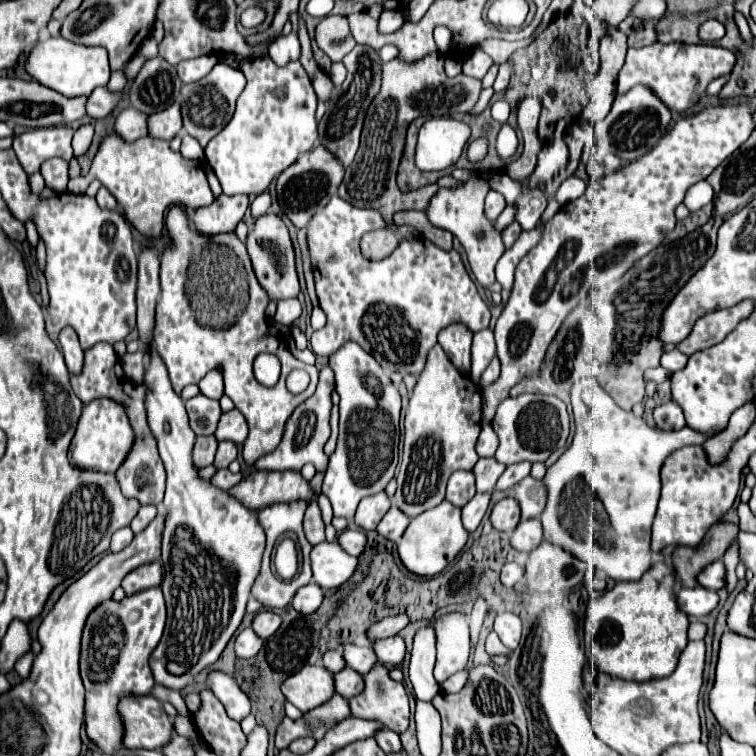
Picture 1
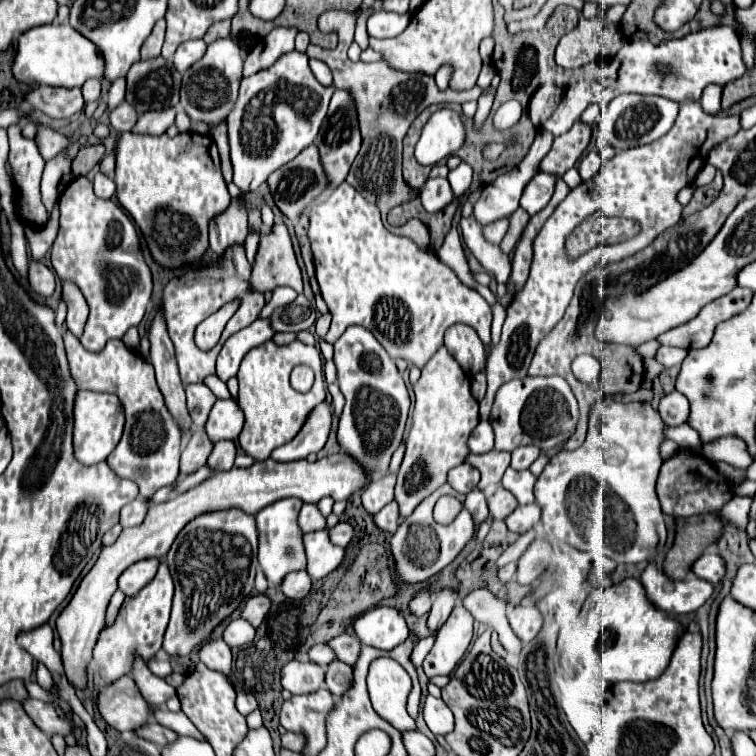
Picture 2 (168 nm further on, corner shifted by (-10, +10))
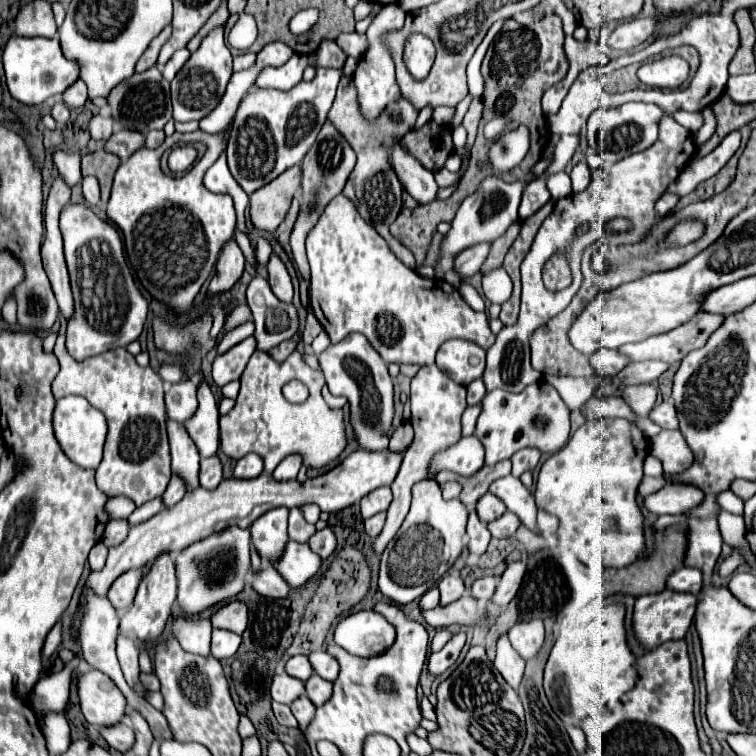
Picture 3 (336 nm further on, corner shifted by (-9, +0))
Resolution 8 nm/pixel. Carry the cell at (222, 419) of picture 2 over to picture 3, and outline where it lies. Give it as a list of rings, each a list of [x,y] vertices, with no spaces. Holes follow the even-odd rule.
[[[202,380],[202,382],[198,382],[198,408],[196,408],[194,416],[184,422],[184,428],[186,428],[188,436],[194,440],[202,458],[214,456],[218,452],[218,446],[220,446],[218,418],[220,418],[220,414],[216,408],[216,400],[210,392],[208,382]]]

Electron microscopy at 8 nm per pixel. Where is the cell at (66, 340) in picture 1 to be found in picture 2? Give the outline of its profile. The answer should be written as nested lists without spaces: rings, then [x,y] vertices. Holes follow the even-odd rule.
[[[63,282],[63,298],[65,298],[65,304],[67,304],[67,320],[65,320],[67,330],[75,338],[81,338],[83,328],[87,324],[87,314],[89,314],[87,302],[85,302],[83,294],[79,292],[79,288],[71,282]]]

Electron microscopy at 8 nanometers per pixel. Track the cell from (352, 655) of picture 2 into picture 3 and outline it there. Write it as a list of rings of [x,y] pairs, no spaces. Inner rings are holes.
[[[316,650],[308,654],[308,660],[320,678],[334,682],[334,676],[338,676],[338,662],[326,650]]]

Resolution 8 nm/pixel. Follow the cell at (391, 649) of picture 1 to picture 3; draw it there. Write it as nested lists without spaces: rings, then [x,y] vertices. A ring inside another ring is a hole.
[[[360,610],[336,624],[334,642],[354,656],[378,656],[394,644],[394,626],[372,610]]]

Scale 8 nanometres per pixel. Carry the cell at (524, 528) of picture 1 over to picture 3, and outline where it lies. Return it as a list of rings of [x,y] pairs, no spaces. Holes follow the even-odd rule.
[[[504,512],[498,520],[488,522],[488,530],[490,530],[490,534],[494,538],[510,538],[510,536],[514,536],[518,526],[520,526],[520,520],[512,512]]]

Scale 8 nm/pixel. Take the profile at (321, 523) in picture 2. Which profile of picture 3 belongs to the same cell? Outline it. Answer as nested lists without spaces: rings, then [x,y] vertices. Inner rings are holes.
[[[290,508],[290,516],[288,516],[288,536],[292,540],[296,540],[296,542],[306,542],[314,532],[316,532],[316,528],[304,520],[302,510],[300,508]]]

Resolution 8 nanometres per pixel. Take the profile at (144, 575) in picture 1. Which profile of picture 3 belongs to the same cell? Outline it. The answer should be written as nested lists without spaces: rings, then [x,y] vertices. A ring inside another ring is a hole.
[[[140,570],[124,572],[122,576],[118,576],[118,580],[114,580],[114,584],[110,586],[106,596],[116,610],[122,610],[132,604],[138,584],[140,584]]]

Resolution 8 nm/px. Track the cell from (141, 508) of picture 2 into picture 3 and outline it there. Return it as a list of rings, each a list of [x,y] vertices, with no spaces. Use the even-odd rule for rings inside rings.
[[[110,520],[106,524],[104,534],[102,534],[102,544],[106,544],[108,548],[122,544],[126,540],[126,536],[128,536],[128,528],[130,526],[128,526],[126,520]]]

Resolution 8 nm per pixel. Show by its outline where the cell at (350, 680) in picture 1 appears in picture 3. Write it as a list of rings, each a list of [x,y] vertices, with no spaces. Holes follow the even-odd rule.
[[[310,676],[306,682],[304,682],[304,688],[306,688],[306,696],[310,698],[310,702],[314,706],[322,706],[328,698],[330,698],[330,682],[322,680],[320,676]]]

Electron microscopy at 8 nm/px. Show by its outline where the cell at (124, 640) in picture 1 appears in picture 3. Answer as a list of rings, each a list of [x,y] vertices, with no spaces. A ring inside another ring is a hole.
[[[164,552],[154,560],[150,572],[142,578],[132,608],[122,616],[120,632],[124,636],[130,636],[130,638],[136,638],[142,642],[156,640],[164,632],[164,626],[171,617],[172,602],[176,600],[176,584],[178,584],[178,578],[176,578],[174,558],[170,552]]]

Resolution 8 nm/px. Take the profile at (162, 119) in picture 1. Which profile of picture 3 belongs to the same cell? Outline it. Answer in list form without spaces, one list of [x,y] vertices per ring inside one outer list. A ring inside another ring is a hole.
[[[120,130],[120,132],[114,132],[106,144],[104,144],[104,150],[106,152],[112,152],[116,154],[122,162],[128,160],[132,156],[134,150],[142,148],[144,146],[144,134],[140,132],[130,132],[130,130]]]

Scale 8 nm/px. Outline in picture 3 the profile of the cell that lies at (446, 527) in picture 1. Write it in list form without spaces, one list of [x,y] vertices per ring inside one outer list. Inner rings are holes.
[[[434,480],[416,482],[412,488],[410,512],[380,562],[380,592],[396,604],[408,604],[436,586],[464,548],[462,538],[466,534],[466,522],[468,508],[460,500],[444,500]]]

